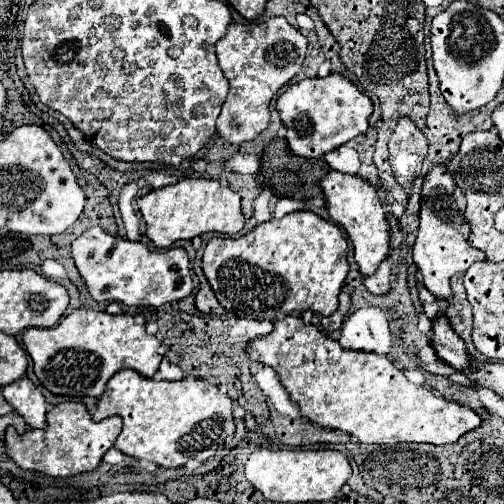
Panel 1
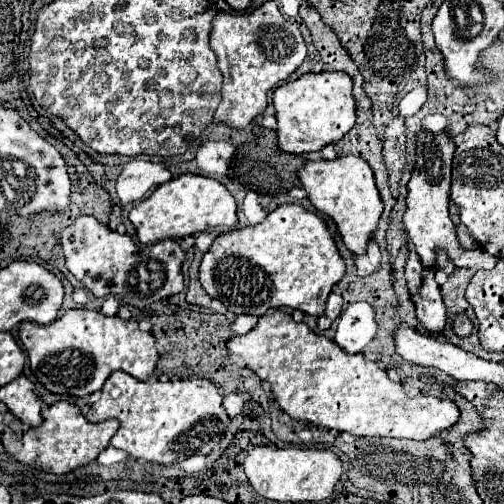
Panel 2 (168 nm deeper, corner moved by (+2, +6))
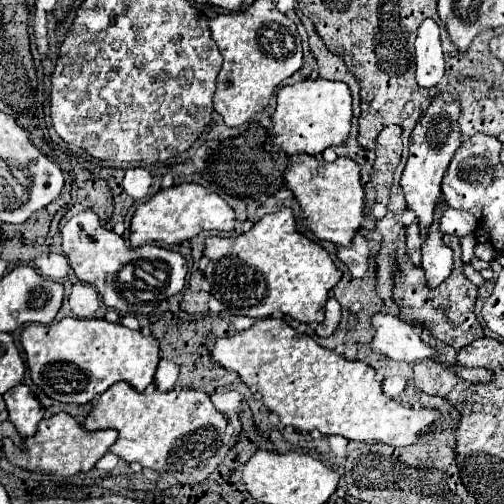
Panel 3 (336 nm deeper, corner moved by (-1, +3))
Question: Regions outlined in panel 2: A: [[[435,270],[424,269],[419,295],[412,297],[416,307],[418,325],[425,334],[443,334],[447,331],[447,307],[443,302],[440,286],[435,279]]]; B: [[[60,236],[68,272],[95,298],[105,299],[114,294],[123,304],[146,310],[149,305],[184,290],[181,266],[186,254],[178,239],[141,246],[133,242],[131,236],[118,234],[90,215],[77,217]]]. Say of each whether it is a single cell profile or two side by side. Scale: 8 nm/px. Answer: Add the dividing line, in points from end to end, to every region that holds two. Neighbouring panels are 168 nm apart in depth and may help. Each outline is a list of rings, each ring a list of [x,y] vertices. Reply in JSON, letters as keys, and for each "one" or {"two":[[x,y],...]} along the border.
{"A":"one","B":"one"}

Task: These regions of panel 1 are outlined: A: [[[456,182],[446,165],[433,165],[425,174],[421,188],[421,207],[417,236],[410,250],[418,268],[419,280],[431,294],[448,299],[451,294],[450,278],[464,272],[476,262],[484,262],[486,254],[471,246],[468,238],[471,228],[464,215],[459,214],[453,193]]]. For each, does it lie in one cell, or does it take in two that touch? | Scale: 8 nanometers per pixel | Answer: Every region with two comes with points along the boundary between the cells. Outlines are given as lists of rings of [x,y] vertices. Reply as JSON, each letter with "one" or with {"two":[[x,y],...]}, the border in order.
{"A":"one"}

